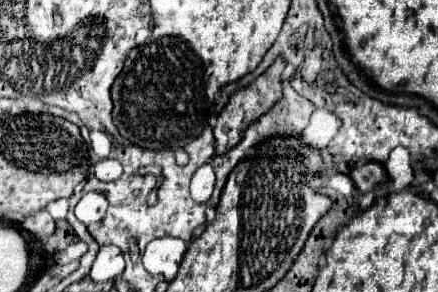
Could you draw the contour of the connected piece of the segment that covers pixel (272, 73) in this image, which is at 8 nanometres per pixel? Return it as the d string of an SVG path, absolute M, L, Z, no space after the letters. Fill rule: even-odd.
M278 58L260 78L256 78L250 86L246 86L244 90L238 90L236 94L230 96L230 102L226 104L226 108L220 112L218 122L214 126L214 138L216 138L216 154L224 154L230 150L230 146L236 146L242 140L244 130L254 124L262 114L266 114L280 98L282 98L282 82L280 76L284 72L286 64L282 58ZM224 126L228 126L228 134L224 134Z

